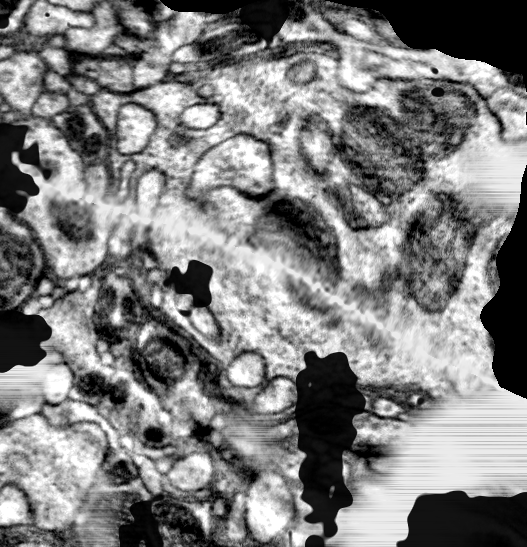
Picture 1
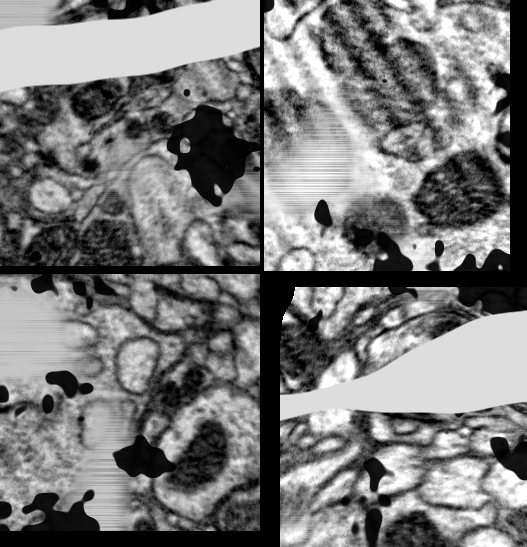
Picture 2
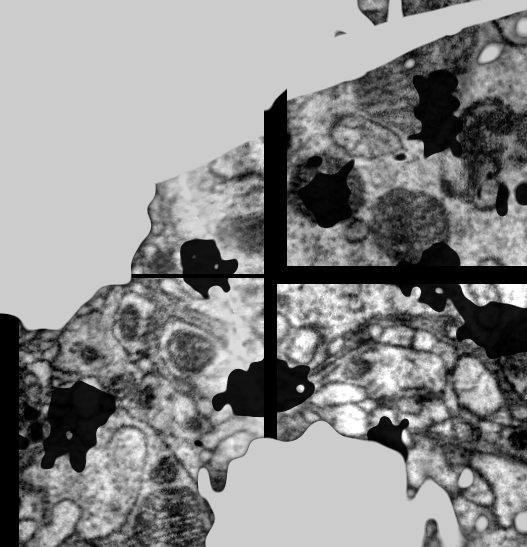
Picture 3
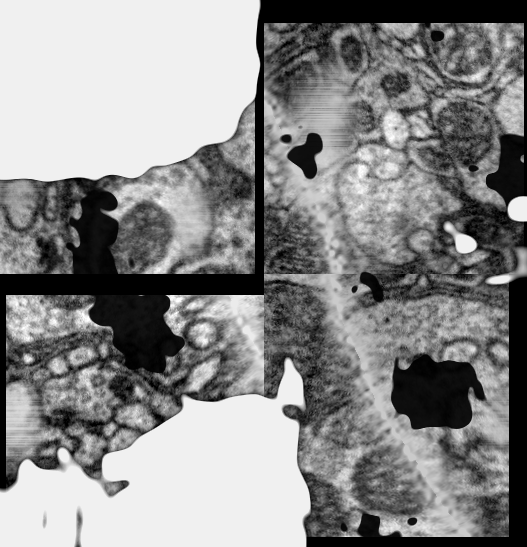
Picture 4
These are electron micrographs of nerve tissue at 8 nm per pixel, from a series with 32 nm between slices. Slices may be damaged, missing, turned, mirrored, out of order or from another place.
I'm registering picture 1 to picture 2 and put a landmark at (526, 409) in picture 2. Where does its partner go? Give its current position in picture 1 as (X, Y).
(274, 420)

